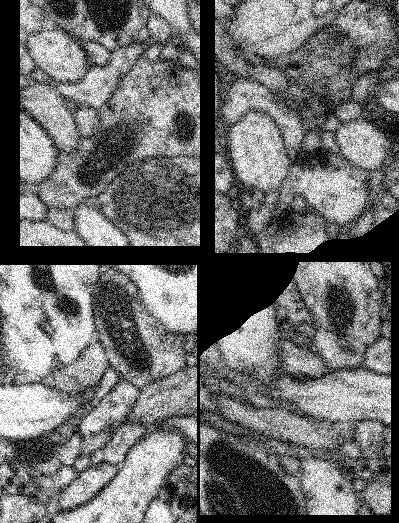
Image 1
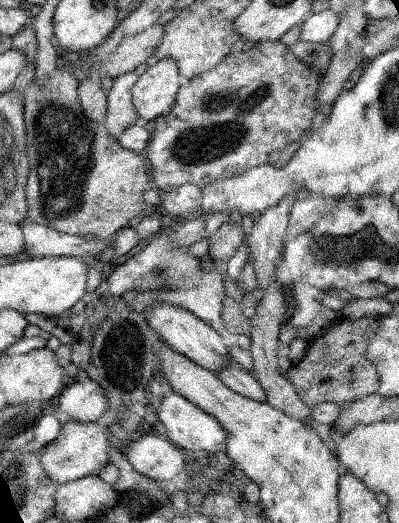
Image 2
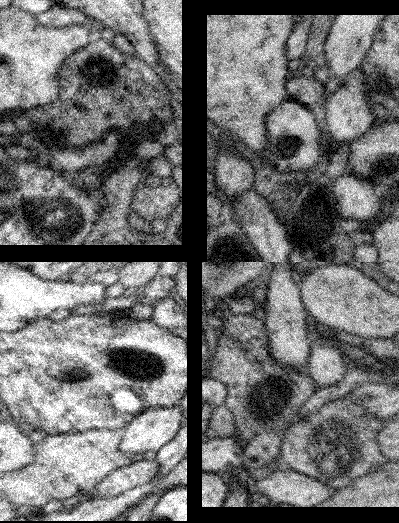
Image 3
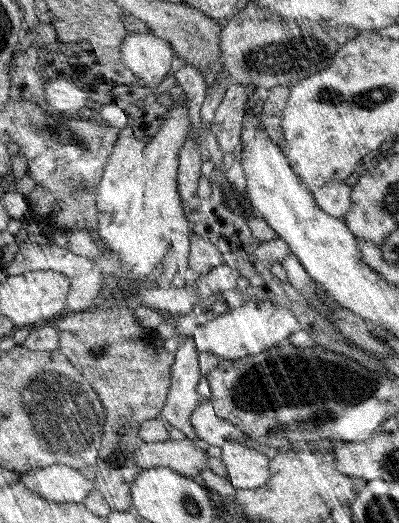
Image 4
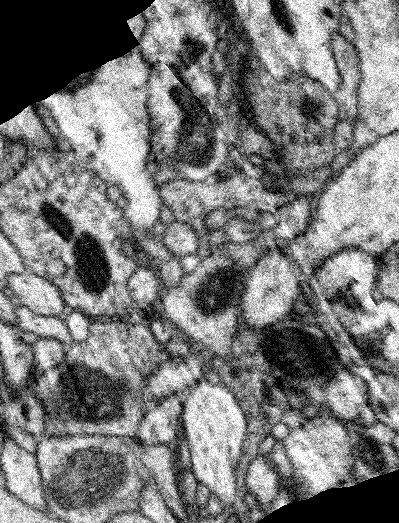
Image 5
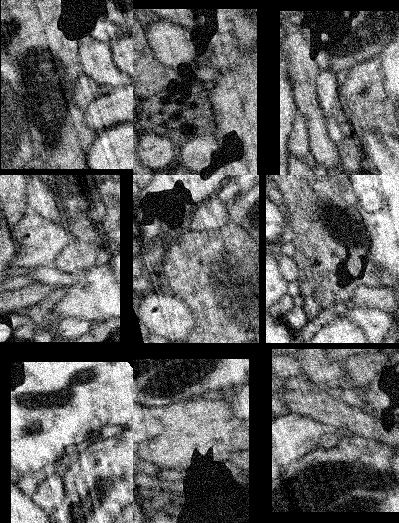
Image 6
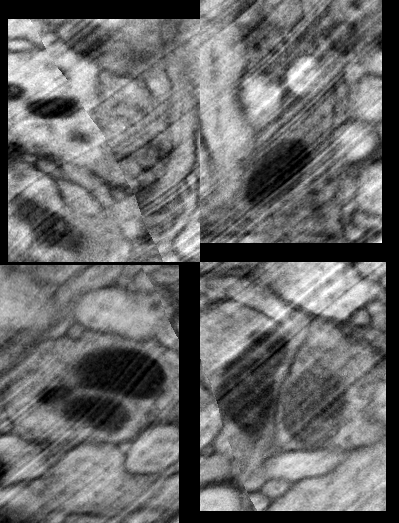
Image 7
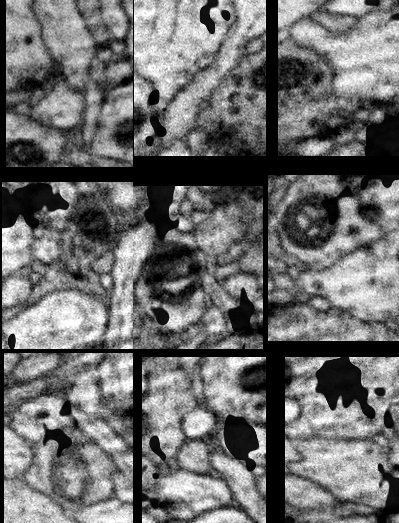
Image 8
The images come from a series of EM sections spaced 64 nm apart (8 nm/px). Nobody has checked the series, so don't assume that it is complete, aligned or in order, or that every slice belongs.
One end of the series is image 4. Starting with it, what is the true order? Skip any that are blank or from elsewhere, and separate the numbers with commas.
4, 1, 6, 7, 2, 5, 3, 8

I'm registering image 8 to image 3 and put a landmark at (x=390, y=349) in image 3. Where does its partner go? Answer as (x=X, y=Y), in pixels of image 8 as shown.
(x=22, y=367)

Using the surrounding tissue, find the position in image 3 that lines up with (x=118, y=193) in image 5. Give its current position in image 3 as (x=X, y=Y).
(x=62, y=310)

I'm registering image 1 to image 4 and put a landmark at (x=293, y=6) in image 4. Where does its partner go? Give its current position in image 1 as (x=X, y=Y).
(x=157, y=290)

